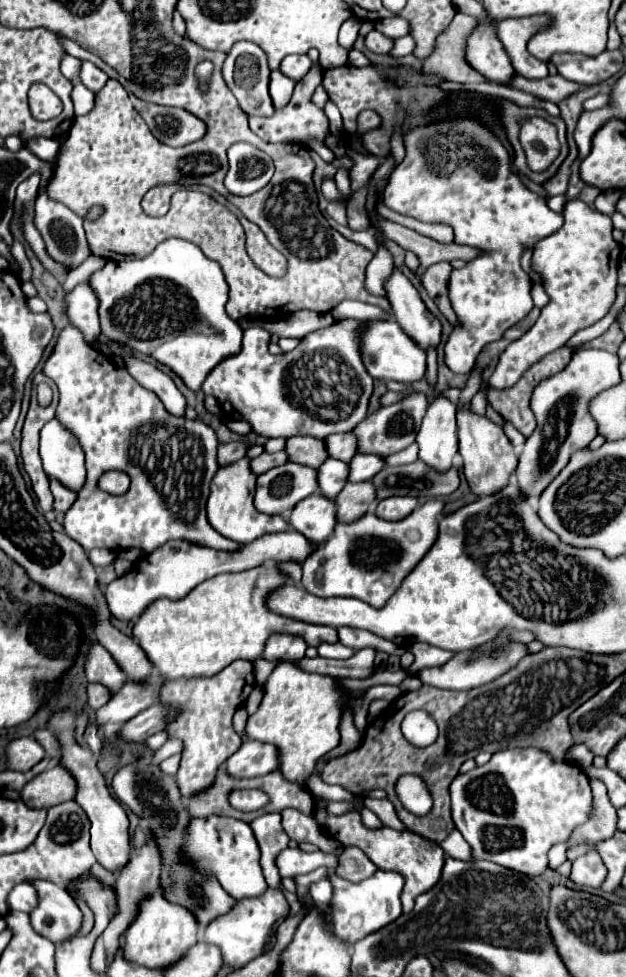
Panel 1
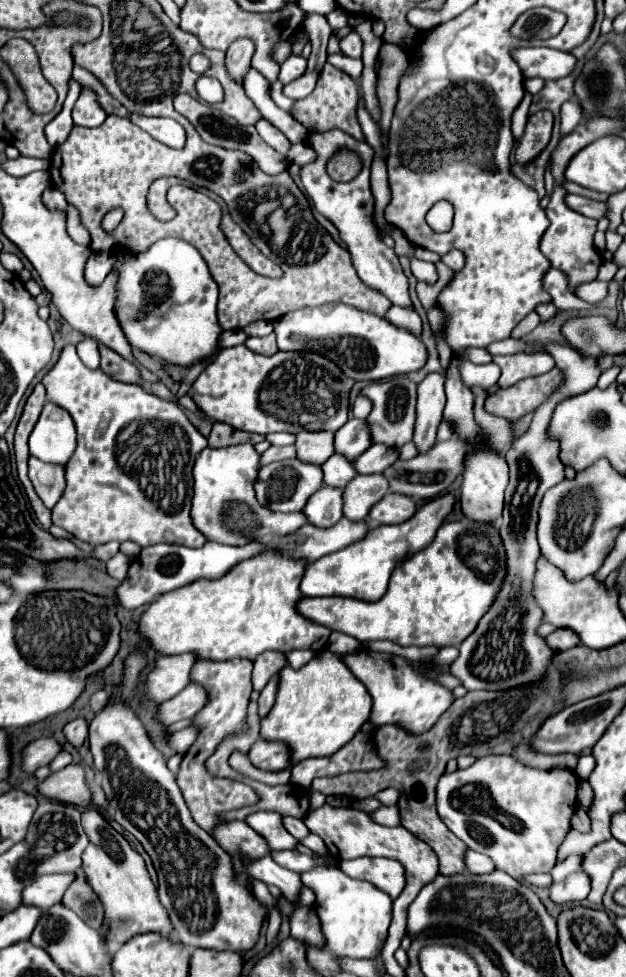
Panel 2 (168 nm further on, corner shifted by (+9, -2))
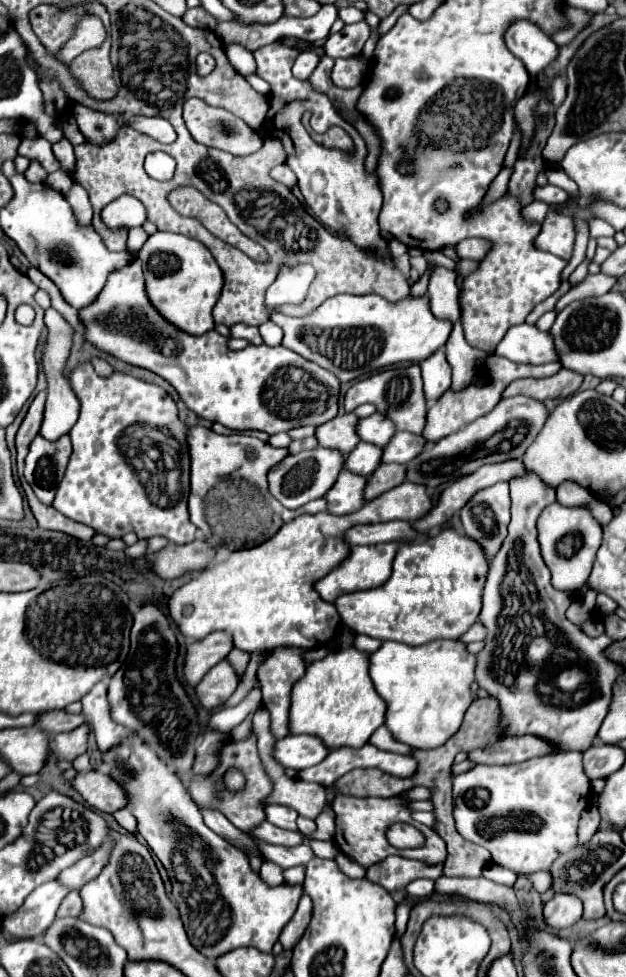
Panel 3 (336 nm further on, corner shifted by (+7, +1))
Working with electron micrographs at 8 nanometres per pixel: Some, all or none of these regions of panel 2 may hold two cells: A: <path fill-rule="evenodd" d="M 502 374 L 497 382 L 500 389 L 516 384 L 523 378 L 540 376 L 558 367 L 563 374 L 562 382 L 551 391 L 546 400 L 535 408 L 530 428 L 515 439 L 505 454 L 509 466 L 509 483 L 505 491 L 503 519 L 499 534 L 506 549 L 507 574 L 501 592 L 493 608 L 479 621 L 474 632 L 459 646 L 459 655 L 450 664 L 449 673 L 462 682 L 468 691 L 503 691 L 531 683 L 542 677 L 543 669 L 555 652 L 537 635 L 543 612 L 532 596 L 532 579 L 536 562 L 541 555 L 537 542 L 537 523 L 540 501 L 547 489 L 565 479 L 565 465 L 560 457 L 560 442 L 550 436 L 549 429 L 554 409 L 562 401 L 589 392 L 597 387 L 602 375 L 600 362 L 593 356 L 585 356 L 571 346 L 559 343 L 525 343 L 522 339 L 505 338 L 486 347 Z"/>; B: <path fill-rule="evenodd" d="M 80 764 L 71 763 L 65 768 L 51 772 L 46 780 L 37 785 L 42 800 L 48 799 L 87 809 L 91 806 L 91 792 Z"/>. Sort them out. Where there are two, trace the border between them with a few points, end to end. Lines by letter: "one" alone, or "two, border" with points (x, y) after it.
A: two, border (494, 357), (517, 353), (520, 350), (527, 353), (546, 351), (553, 358), (555, 366)
B: one

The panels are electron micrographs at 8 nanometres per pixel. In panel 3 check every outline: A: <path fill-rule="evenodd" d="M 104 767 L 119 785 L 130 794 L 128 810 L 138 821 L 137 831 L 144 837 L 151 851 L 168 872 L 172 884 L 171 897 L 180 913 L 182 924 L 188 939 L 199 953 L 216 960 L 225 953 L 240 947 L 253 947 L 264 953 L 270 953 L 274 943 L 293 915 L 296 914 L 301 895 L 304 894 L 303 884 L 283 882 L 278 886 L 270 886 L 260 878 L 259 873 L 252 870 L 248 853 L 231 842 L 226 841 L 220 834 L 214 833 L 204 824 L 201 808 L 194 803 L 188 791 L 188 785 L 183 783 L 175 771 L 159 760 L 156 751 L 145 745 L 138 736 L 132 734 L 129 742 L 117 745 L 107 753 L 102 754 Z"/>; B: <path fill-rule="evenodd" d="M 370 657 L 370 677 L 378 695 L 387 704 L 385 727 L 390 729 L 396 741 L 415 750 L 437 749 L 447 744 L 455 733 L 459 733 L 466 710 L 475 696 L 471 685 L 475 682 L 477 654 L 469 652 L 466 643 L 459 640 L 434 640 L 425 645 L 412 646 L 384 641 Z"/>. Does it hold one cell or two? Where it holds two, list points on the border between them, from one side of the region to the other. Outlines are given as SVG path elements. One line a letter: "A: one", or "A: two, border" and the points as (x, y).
A: one
B: one

